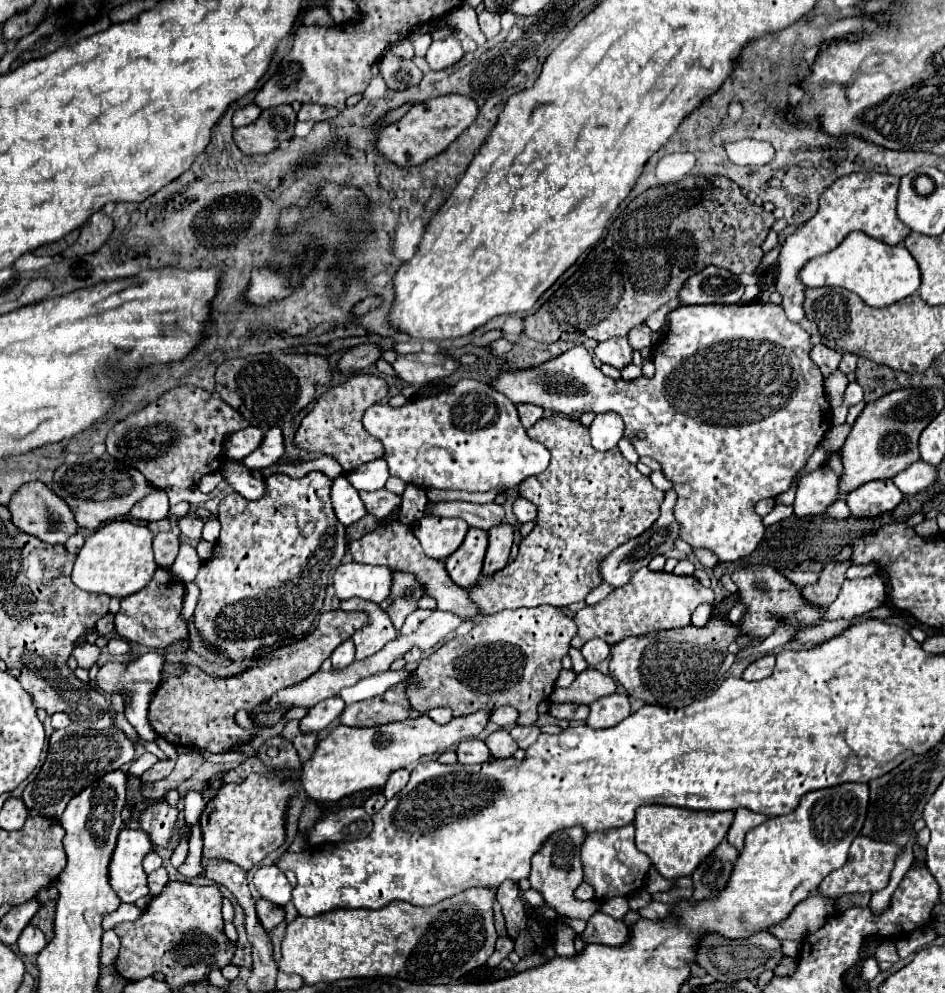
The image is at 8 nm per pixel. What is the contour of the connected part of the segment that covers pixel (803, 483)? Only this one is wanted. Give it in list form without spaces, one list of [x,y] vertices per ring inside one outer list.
[[[822,465],[800,479],[792,507],[798,517],[824,515],[826,507],[836,499],[838,499],[838,475],[826,465]]]

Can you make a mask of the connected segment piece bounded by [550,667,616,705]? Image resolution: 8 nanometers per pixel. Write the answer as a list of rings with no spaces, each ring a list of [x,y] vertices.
[[[586,669],[582,673],[578,673],[578,677],[574,679],[574,683],[566,689],[556,687],[550,695],[550,701],[558,703],[558,701],[572,701],[572,703],[584,703],[590,705],[600,697],[612,695],[616,691],[616,683],[610,675],[600,673],[598,669]]]

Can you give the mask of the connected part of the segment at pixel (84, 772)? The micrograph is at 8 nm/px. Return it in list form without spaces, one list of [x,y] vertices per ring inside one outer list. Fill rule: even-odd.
[[[70,723],[64,729],[58,729],[50,737],[50,749],[48,757],[38,771],[36,779],[26,785],[22,793],[22,801],[28,807],[28,811],[38,811],[44,817],[58,819],[68,805],[68,799],[72,795],[78,795],[80,789],[88,787],[88,781],[100,779],[100,775],[120,769],[134,761],[134,743],[124,735],[124,731],[112,727],[112,729],[84,729],[78,723]]]

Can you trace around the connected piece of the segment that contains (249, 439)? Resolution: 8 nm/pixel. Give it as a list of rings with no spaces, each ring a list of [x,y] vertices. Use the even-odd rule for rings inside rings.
[[[246,427],[246,429],[236,431],[234,435],[228,437],[228,441],[224,445],[224,453],[226,453],[226,457],[242,459],[248,453],[252,453],[262,443],[262,439],[264,439],[262,429],[258,429],[258,427]]]

